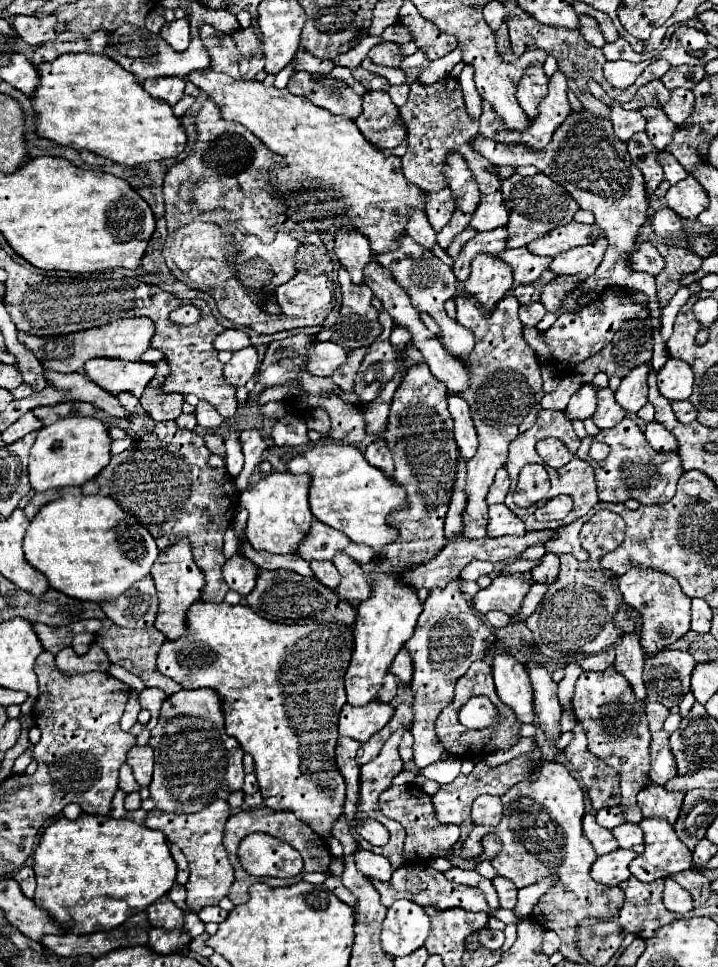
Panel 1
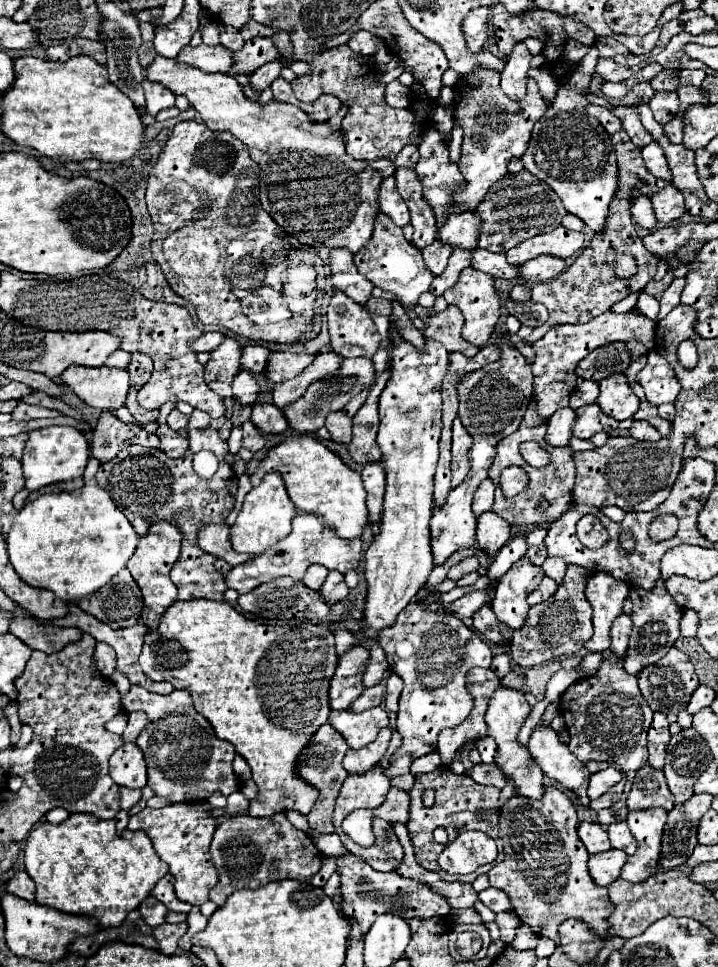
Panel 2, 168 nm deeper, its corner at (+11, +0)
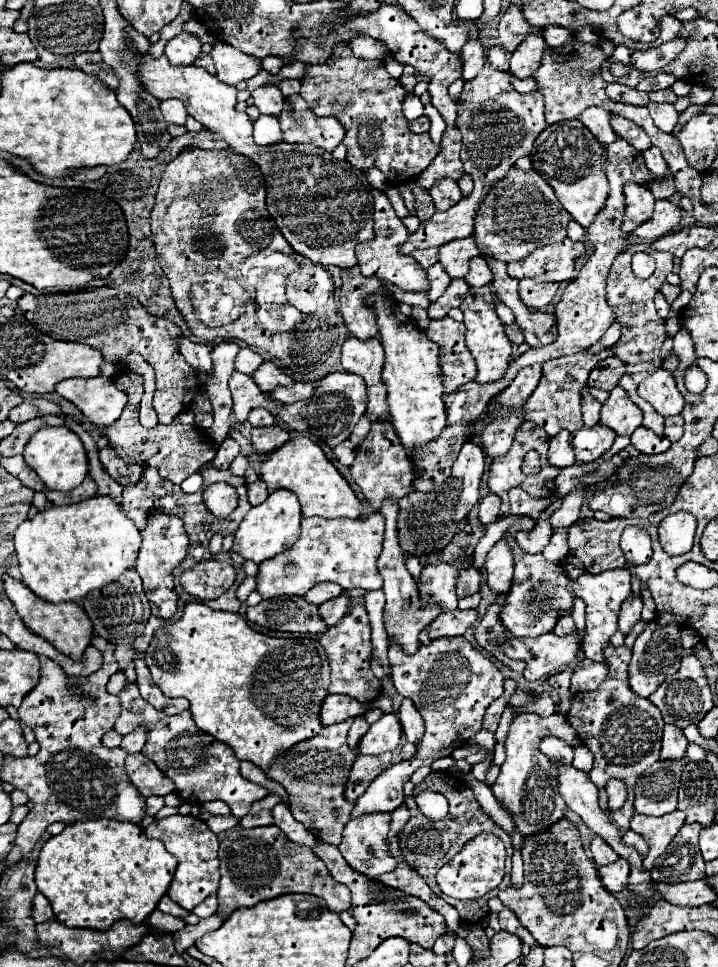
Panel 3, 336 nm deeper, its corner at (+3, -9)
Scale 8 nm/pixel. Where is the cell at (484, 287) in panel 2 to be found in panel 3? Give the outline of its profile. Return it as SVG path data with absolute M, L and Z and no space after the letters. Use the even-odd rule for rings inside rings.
M491 285L485 287L471 287L469 295L465 297L465 303L461 303L459 307L465 315L463 323L467 327L467 349L471 351L471 355L477 361L477 381L479 383L489 383L489 381L497 381L503 377L507 363L511 359L511 341L505 335L503 323L495 313L495 295L491 291Z

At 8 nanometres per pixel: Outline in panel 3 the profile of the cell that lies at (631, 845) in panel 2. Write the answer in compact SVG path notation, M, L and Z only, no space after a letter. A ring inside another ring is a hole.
M627 829L627 831L623 833L623 843L627 843L627 845L635 847L635 849L639 851L639 855L641 855L641 857L645 857L645 855L647 855L647 843L645 843L645 839L643 839L639 833L635 833L635 831Z

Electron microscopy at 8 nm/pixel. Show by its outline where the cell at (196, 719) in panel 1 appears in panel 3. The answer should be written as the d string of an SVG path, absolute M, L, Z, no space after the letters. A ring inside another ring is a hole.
M127 683L125 689L119 693L121 699L121 715L115 723L115 731L121 735L127 735L135 727L145 727L149 731L147 743L143 747L145 757L151 759L159 771L163 771L165 777L169 777L175 785L175 793L191 805L203 805L207 801L221 799L225 801L235 817L245 817L251 809L251 803L257 799L263 799L267 795L267 789L251 783L241 777L239 773L239 759L235 757L233 749L221 741L217 741L213 735L207 735L205 731L199 731L195 725L195 719L189 709L177 713L177 715L165 715L157 711L153 705L149 705L141 695L135 683Z

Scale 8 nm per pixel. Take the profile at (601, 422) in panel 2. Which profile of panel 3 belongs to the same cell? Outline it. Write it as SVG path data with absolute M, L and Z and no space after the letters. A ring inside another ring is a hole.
M599 423L593 427L583 427L575 433L571 433L571 447L575 451L577 463L585 463L585 461L595 461L597 457L601 457L615 441L617 435L613 435L613 431L609 431L609 427L601 427Z

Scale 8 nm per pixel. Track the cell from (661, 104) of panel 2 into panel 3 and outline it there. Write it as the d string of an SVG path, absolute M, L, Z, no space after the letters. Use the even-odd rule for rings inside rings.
M649 103L647 105L649 113L651 113L651 119L655 121L655 125L665 131L665 133L671 133L673 127L677 125L677 119L679 119L679 113L673 105L667 105L667 103Z

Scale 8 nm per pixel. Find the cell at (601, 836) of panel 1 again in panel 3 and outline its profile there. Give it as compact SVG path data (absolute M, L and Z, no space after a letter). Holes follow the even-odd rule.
M595 837L591 841L591 853L593 853L595 865L599 865L599 867L601 865L609 865L609 863L613 863L613 861L619 859L619 855L601 837Z

